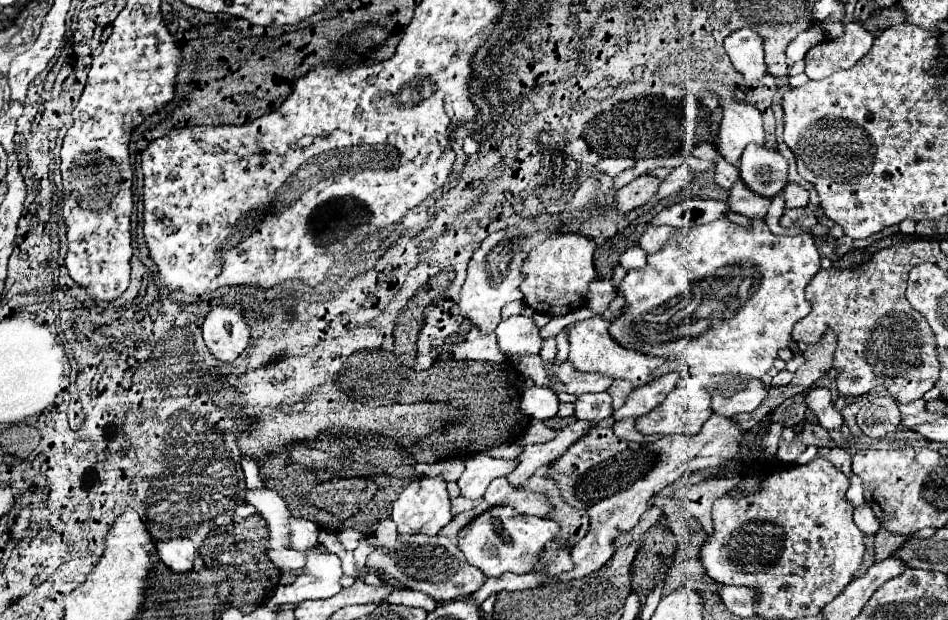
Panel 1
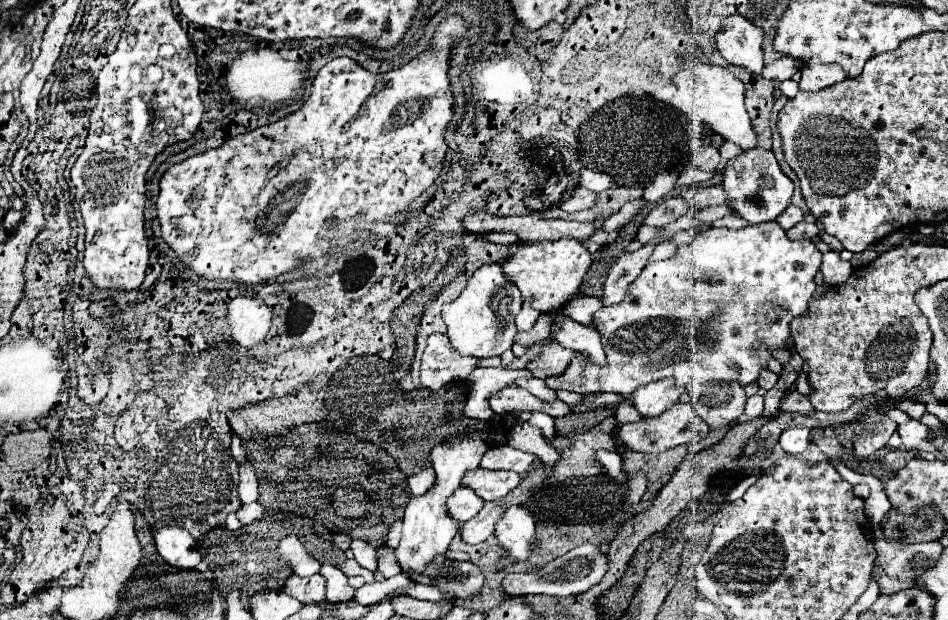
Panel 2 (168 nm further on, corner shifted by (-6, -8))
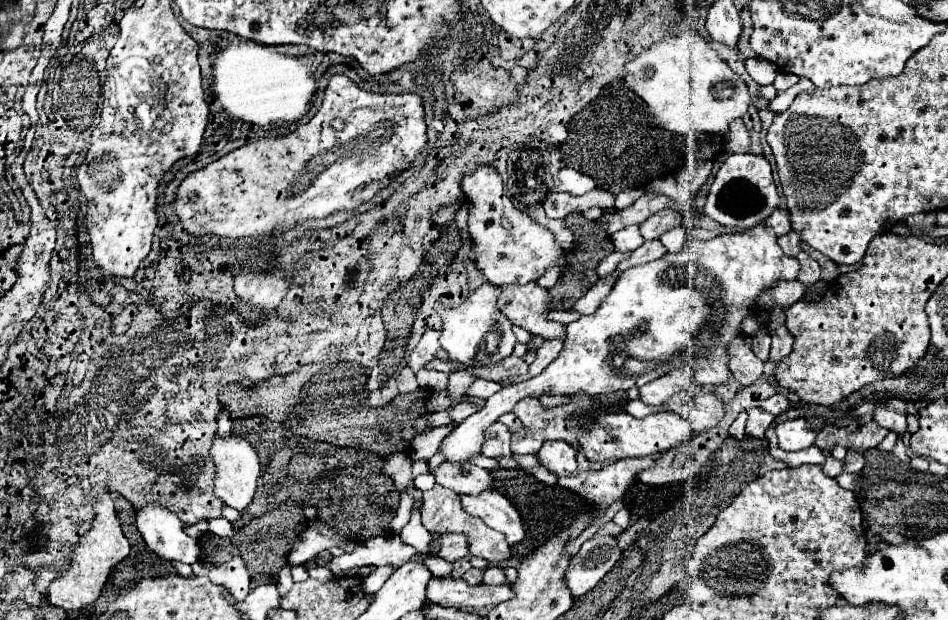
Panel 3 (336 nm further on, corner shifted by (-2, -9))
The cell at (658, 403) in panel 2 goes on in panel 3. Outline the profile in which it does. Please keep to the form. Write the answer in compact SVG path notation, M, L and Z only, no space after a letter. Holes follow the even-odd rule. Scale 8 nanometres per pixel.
M674 370L658 380L652 380L650 384L644 384L640 388L640 400L644 404L652 404L652 406L662 406L670 396L674 396L680 390L686 388L694 388L694 390L702 390L700 384L694 382L694 378L686 376L684 370Z

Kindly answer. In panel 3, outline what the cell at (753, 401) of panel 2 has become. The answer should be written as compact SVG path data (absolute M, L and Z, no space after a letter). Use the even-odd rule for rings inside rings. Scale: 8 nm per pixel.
M746 412L740 414L740 416L734 420L734 424L730 426L730 436L732 436L736 442L740 442L740 440L744 438L744 426L746 426Z

